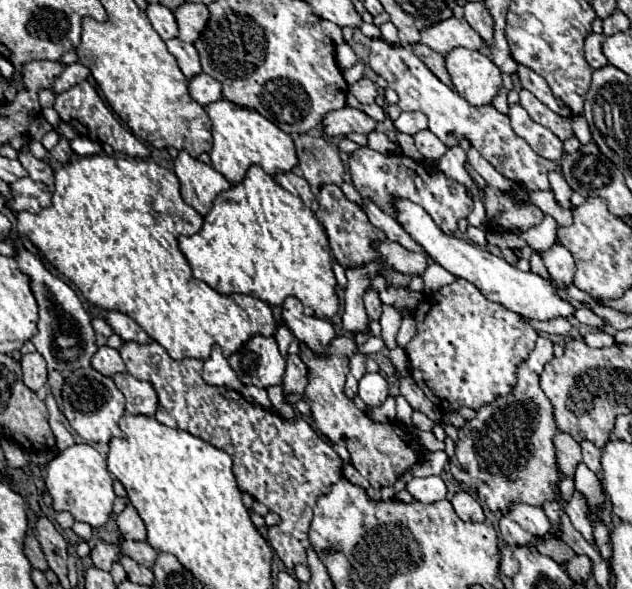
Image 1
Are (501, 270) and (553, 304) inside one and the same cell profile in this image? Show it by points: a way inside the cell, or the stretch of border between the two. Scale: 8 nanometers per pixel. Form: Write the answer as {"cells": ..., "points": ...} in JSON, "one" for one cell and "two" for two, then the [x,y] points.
{"cells":"one","points":[[507,280]]}

